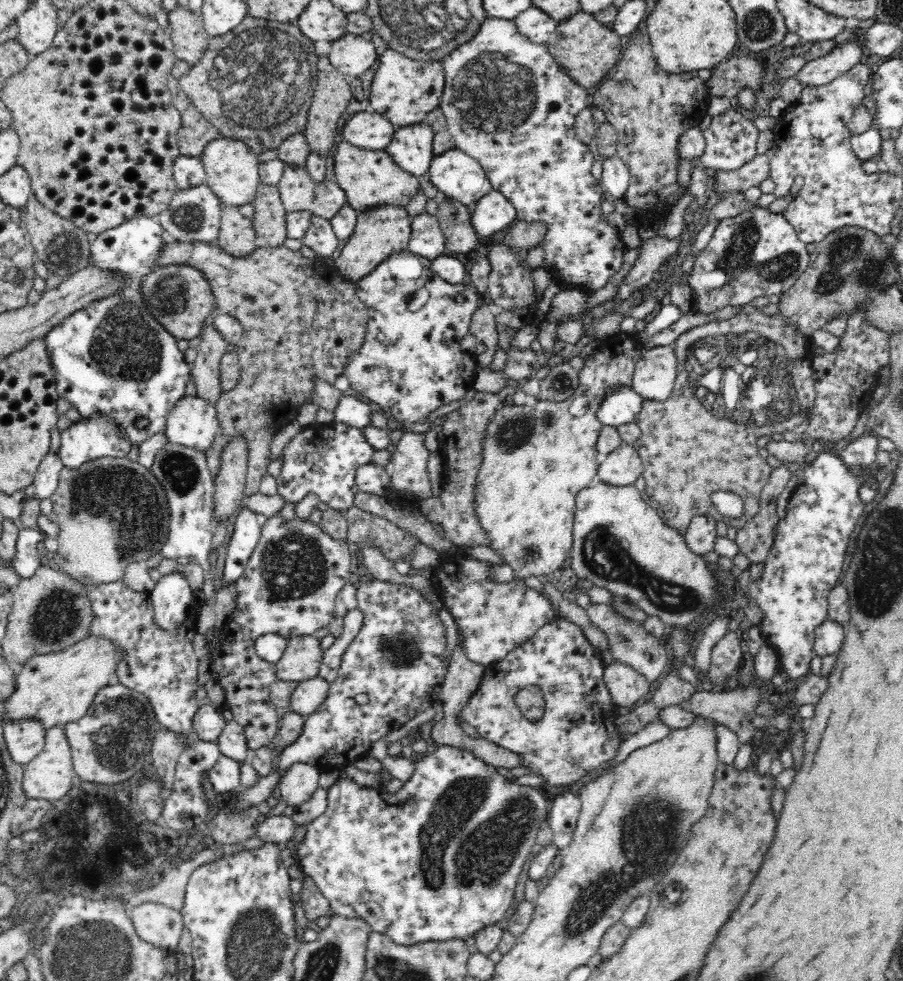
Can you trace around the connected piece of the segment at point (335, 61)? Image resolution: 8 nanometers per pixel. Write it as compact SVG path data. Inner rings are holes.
M346 33L330 43L330 52L327 57L330 65L342 76L356 77L376 62L376 51L374 45L363 35Z

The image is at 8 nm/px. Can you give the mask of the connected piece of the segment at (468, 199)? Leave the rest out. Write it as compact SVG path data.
M456 148L432 159L429 178L438 191L468 208L493 190L481 164Z

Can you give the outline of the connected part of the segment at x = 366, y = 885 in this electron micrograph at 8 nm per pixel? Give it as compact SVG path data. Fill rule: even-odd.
M438 746L429 755L417 756L412 778L396 794L387 795L384 792L383 802L375 793L380 790L382 791L380 784L371 791L368 786L360 787L350 777L339 777L327 789L326 810L306 826L306 832L293 852L294 860L301 870L312 877L321 895L328 900L327 916L340 915L346 918L360 916L368 921L368 926L372 927L372 930L388 934L396 944L403 946L429 940L467 939L469 936L475 936L484 926L499 922L513 902L518 875L524 868L530 849L536 843L540 822L544 822L547 818L545 797L534 787L518 784L500 775L496 767L485 763L480 756L472 754L472 751L452 746Z

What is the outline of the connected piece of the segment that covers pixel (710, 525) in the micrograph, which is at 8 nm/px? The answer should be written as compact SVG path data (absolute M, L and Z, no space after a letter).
M713 513L695 516L685 530L683 539L694 555L703 556L714 550L716 517Z

